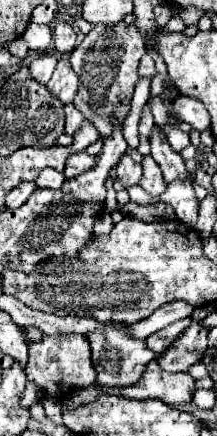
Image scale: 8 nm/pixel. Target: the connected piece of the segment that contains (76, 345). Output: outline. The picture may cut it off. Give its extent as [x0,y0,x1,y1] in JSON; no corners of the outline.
[26,333,96,397]

